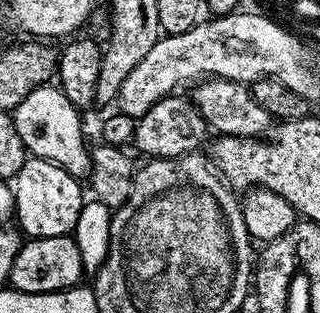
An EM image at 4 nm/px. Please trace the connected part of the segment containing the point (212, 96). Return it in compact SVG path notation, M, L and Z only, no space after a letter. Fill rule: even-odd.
M209 77L193 88L193 99L201 114L189 100L178 95L165 96L137 120L132 142L134 148L151 159L176 159L190 154L200 148L198 145L205 133L203 118L221 135L261 137L269 126L274 126L273 116L263 109L263 105L259 105L259 101L255 101L252 90L244 82Z

